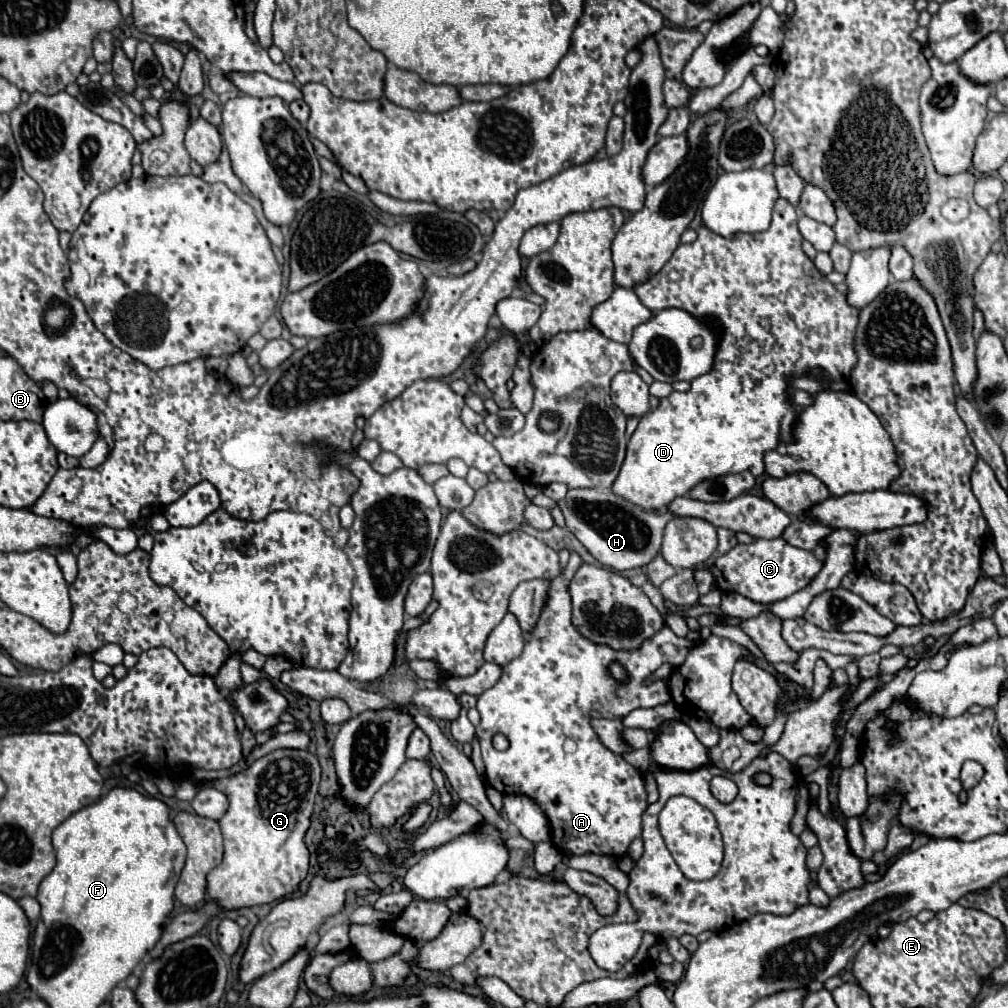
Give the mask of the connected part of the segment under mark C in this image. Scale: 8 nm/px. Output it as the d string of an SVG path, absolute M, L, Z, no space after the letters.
M773 538L773 540L753 540L751 544L737 544L723 556L715 556L715 560L709 566L709 572L715 578L715 586L723 592L737 592L745 598L751 598L759 604L771 604L777 600L783 600L799 590L803 590L823 568L823 562L817 560L817 556L809 550L801 550L795 546L789 546L783 538Z

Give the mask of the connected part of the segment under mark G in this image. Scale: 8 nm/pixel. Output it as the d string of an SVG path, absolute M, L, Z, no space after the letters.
M275 750L263 758L259 758L247 770L213 780L207 786L213 786L227 794L229 810L219 820L223 832L223 862L207 874L207 894L213 902L217 902L223 910L241 910L261 904L271 904L275 900L283 900L293 894L299 884L309 874L309 848L305 844L305 834L311 826L313 804L321 784L321 768L319 760L307 750Z

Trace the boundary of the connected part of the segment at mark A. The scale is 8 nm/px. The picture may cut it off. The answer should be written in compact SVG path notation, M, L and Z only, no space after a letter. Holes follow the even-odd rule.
M571 552L569 564L561 570L557 578L549 582L541 616L529 632L521 656L503 666L503 676L499 678L499 682L477 698L481 724L475 730L481 742L487 782L501 794L523 794L541 804L551 822L551 840L559 850L567 854L609 854L617 858L627 854L629 844L637 836L641 836L641 816L647 810L647 790L643 776L629 762L615 762L615 754L609 752L601 742L575 742L575 752L565 752L563 744L567 738L575 738L573 734L579 734L579 726L589 726L593 718L621 719L637 708L655 708L659 704L667 704L671 700L667 684L663 680L645 684L645 680L663 662L683 664L691 642L687 638L675 636L673 630L667 630L669 626L647 638L641 648L635 650L613 650L607 644L595 644L581 636L581 632L577 632L571 622L569 594L569 582L581 564L581 556L577 552ZM613 660L621 662L627 668L627 684L619 684L607 674L607 666ZM495 734L503 734L509 738L509 748L505 752L497 752L493 748Z

